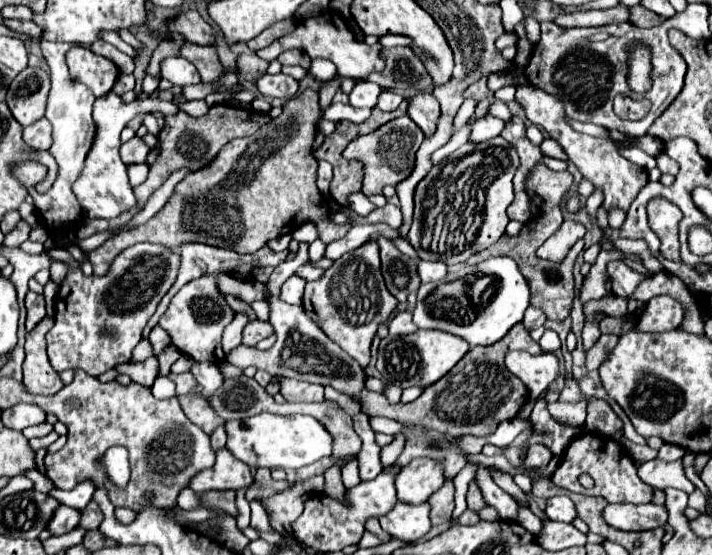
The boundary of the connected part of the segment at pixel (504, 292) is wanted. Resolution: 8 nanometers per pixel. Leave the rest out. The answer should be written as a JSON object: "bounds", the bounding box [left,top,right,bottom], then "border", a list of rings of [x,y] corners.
{"bounds":[413,256,531,346],"border":[[[497,256],[483,262],[483,274],[477,268],[465,266],[455,274],[447,274],[447,278],[443,280],[423,284],[417,292],[417,306],[413,310],[413,322],[417,324],[417,328],[437,328],[437,330],[453,332],[461,336],[463,340],[467,340],[471,346],[479,346],[479,344],[489,346],[501,340],[515,324],[523,322],[523,314],[529,308],[529,298],[531,298],[531,290],[529,290],[527,280],[519,272],[517,262],[507,256]]]}

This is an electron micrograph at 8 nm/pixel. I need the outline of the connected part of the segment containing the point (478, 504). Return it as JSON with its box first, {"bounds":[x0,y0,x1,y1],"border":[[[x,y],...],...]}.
{"bounds":[467,482,485,512],"border":[[[471,482],[471,486],[469,486],[469,492],[467,492],[467,506],[469,506],[473,512],[477,512],[477,510],[481,510],[481,508],[485,506],[485,500],[481,498],[481,492],[477,490],[477,484],[475,484],[475,482]]]}

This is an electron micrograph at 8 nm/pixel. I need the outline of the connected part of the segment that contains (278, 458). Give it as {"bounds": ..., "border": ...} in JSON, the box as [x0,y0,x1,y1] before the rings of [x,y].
{"bounds":[225,414,333,468],"border":[[[257,414],[245,420],[233,420],[225,424],[227,428],[227,448],[241,462],[249,466],[265,466],[265,468],[301,468],[323,456],[331,456],[333,436],[321,426],[313,416],[291,414]]]}

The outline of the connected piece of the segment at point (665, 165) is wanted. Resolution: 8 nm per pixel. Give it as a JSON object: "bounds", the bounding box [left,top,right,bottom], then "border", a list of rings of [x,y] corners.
{"bounds":[657,152,679,176],"border":[[[661,152],[661,154],[657,156],[657,168],[659,168],[663,174],[671,174],[671,176],[675,176],[677,170],[679,170],[679,164],[677,164],[675,160],[671,160],[665,152]]]}

